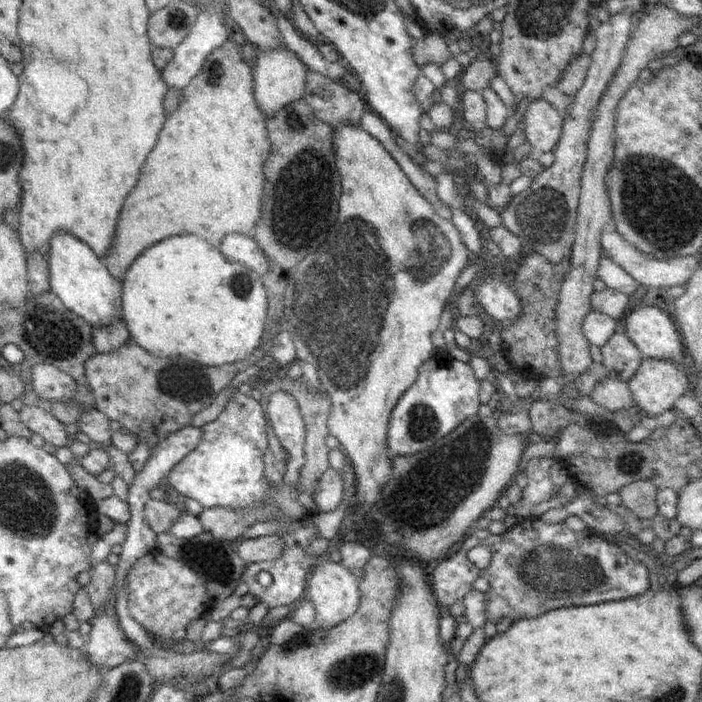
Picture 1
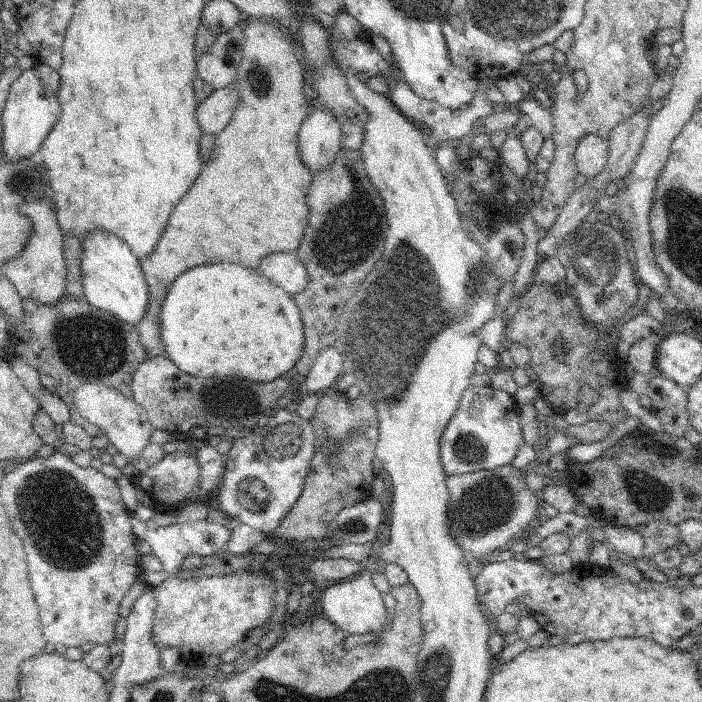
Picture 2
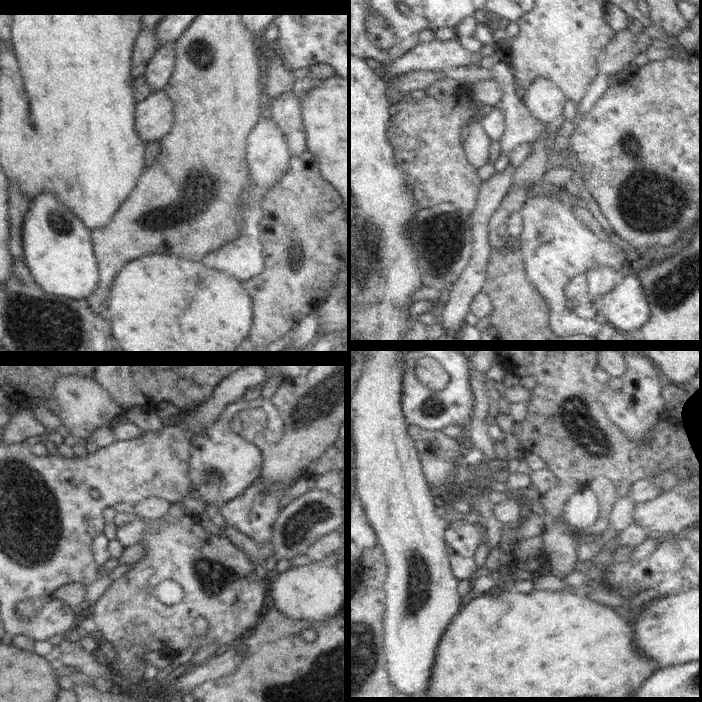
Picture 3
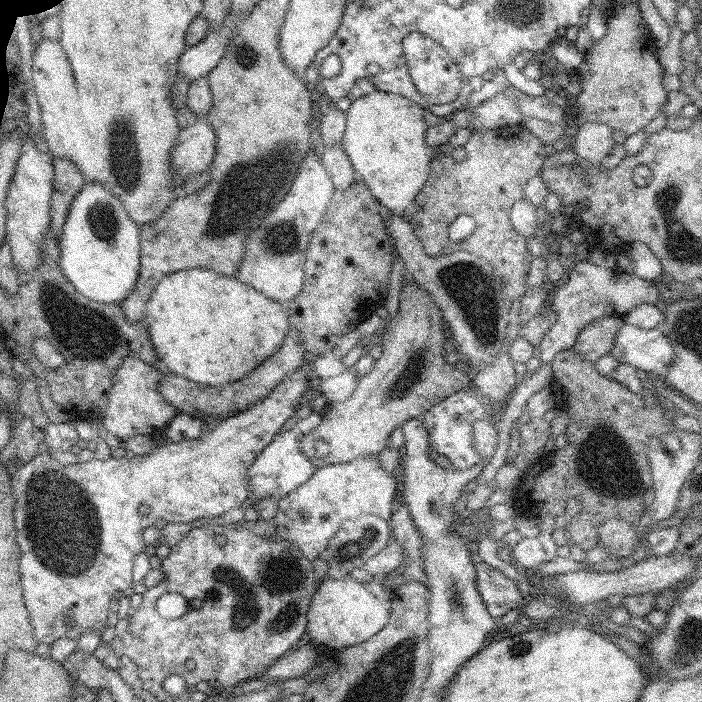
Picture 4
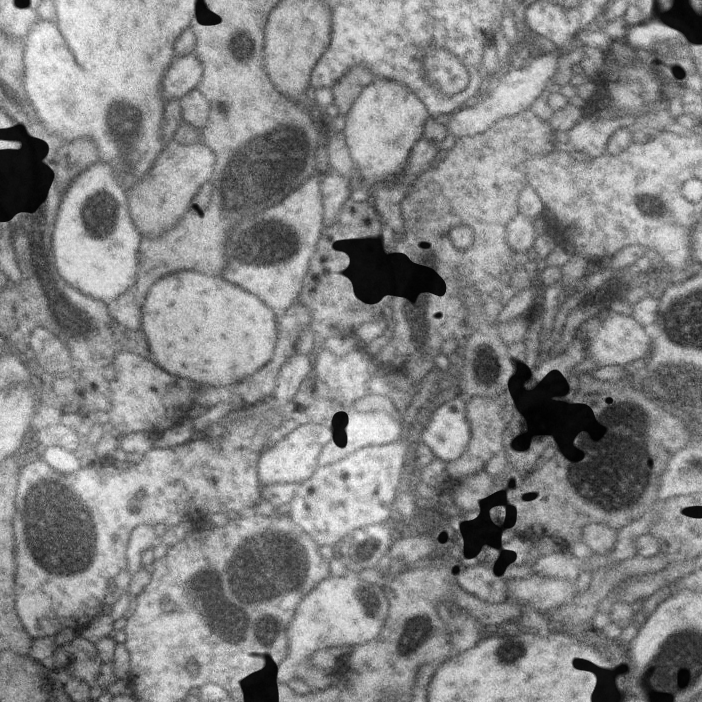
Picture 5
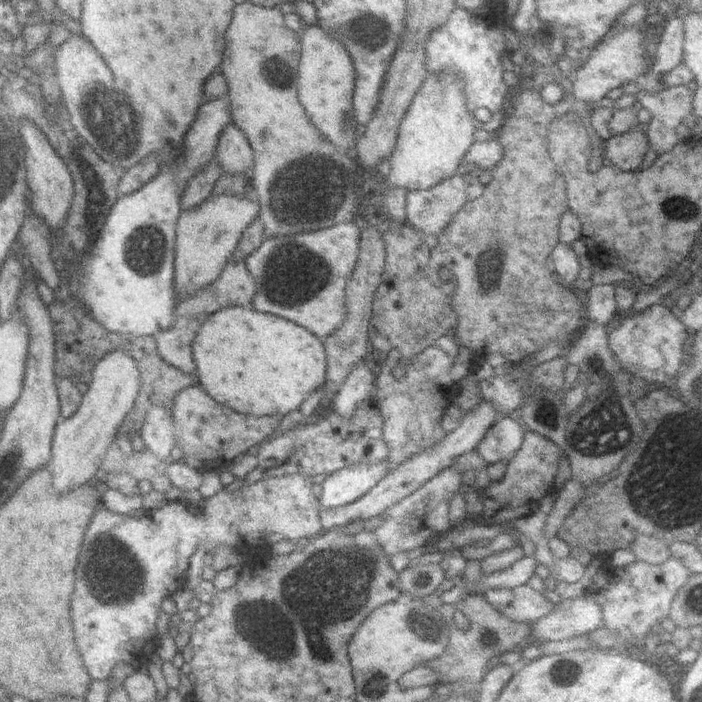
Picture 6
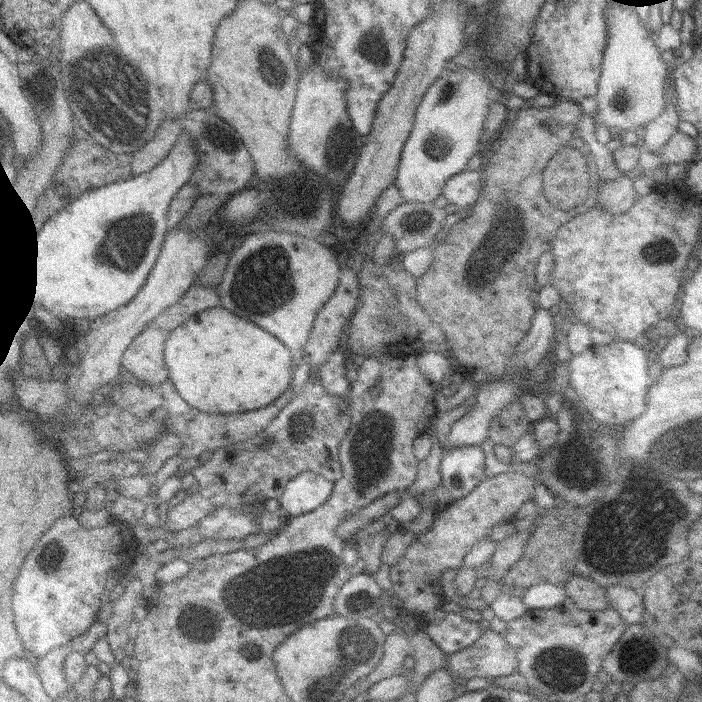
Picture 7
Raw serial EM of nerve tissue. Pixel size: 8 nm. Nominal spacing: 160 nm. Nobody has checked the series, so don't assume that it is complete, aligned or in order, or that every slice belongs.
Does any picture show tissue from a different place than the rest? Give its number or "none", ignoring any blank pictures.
none

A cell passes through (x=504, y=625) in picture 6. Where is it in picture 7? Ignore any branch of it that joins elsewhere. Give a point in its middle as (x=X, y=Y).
(x=414, y=657)

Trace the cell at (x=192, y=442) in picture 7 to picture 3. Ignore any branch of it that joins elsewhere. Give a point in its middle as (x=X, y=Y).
(x=84, y=407)

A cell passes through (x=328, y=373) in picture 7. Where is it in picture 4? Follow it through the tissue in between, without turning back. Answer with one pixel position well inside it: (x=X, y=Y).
(x=81, y=526)

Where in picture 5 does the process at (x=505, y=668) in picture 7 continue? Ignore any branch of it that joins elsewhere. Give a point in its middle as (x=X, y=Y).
(x=544, y=594)

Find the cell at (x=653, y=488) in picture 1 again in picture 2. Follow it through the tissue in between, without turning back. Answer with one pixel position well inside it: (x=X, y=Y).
(x=661, y=536)

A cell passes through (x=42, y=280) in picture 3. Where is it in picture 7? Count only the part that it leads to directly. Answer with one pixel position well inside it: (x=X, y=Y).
(x=93, y=258)

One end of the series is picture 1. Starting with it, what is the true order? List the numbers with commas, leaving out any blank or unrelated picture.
1, 2, 3, 4, 5, 6, 7

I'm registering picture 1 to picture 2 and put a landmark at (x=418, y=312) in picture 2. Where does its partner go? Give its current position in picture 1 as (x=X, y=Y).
(x=374, y=285)

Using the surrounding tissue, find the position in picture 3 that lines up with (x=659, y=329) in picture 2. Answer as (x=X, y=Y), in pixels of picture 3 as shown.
(x=616, y=278)

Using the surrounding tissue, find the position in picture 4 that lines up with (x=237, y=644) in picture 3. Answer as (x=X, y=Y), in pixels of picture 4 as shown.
(x=275, y=659)

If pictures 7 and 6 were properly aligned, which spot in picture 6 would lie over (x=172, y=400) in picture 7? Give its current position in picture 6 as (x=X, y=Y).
(x=203, y=403)

